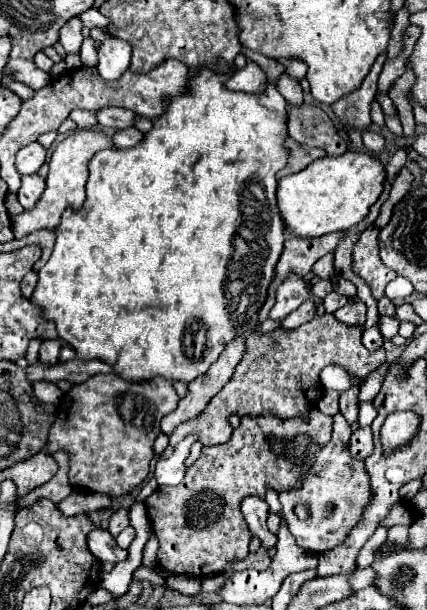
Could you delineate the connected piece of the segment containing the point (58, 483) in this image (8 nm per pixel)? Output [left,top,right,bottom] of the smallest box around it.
[16,452,72,508]

